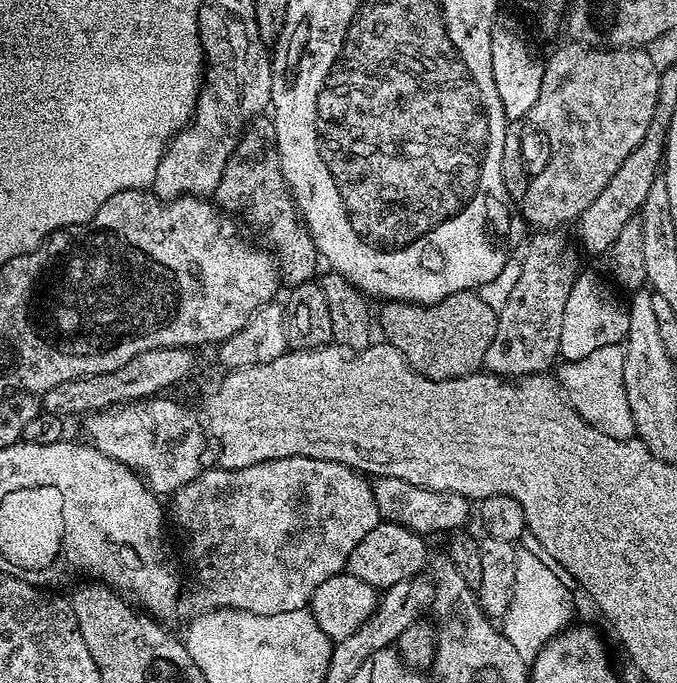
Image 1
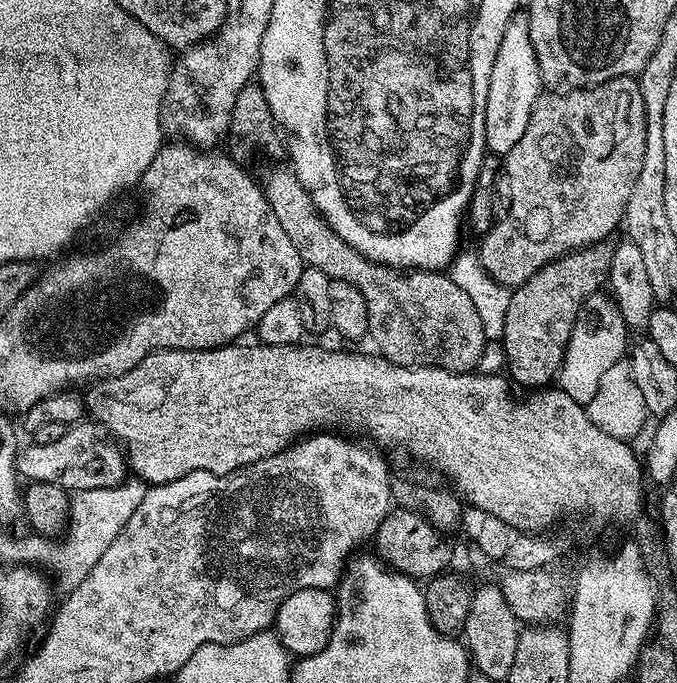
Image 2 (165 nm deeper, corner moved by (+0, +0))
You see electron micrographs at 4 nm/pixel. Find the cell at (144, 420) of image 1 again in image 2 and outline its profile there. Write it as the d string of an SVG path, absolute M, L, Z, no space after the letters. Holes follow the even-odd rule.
M96 422L71 425L64 431L62 438L58 438L58 442L25 443L16 454L16 471L25 481L54 483L69 494L98 490L99 487L118 487L126 480L124 468L126 472L126 460L121 449L105 435L101 425Z

